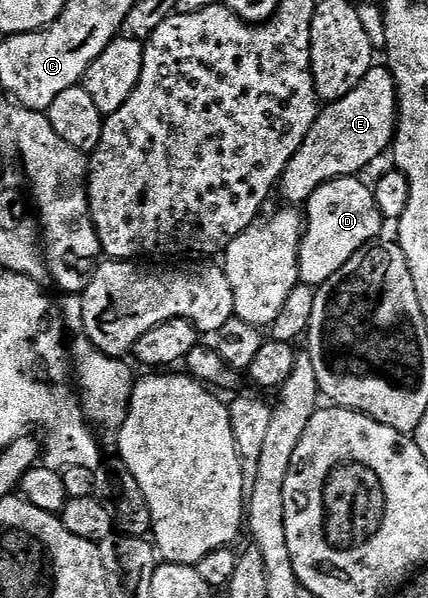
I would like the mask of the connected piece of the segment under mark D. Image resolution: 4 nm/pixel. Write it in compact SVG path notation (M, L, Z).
M357 176L321 185L307 203L307 221L300 250L300 281L314 288L326 285L363 248L376 241L385 223L374 189Z

